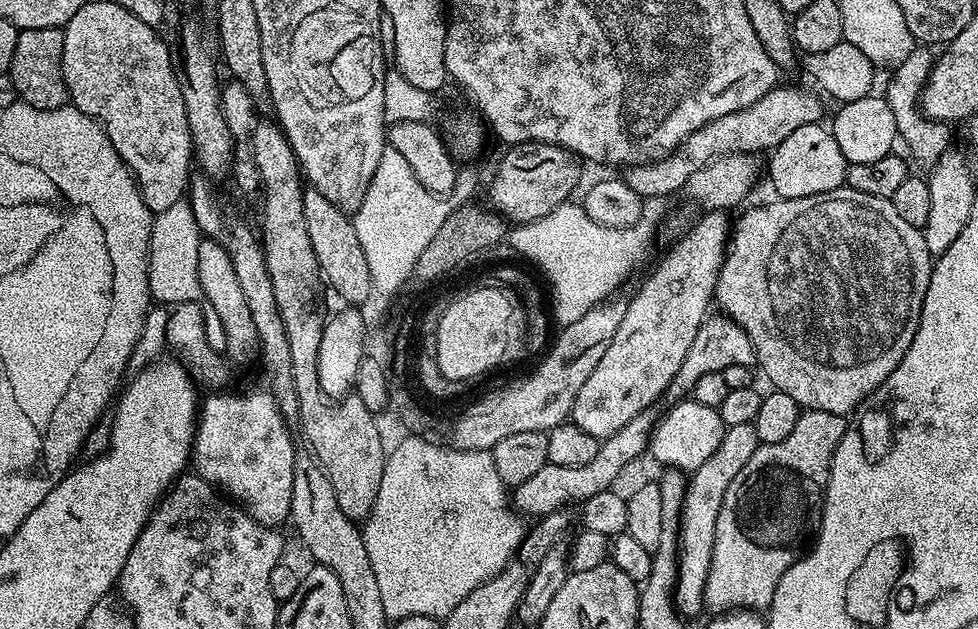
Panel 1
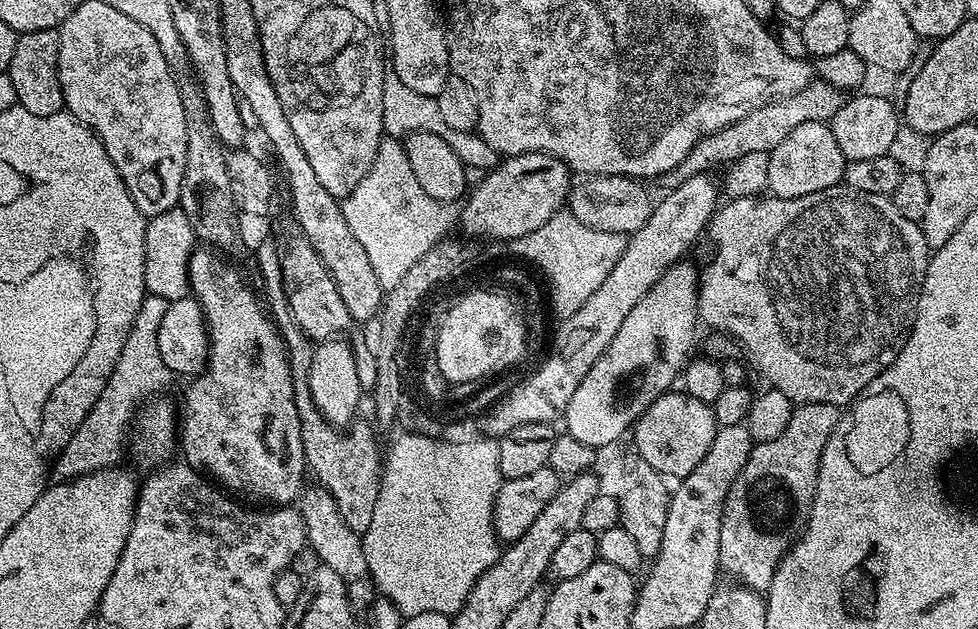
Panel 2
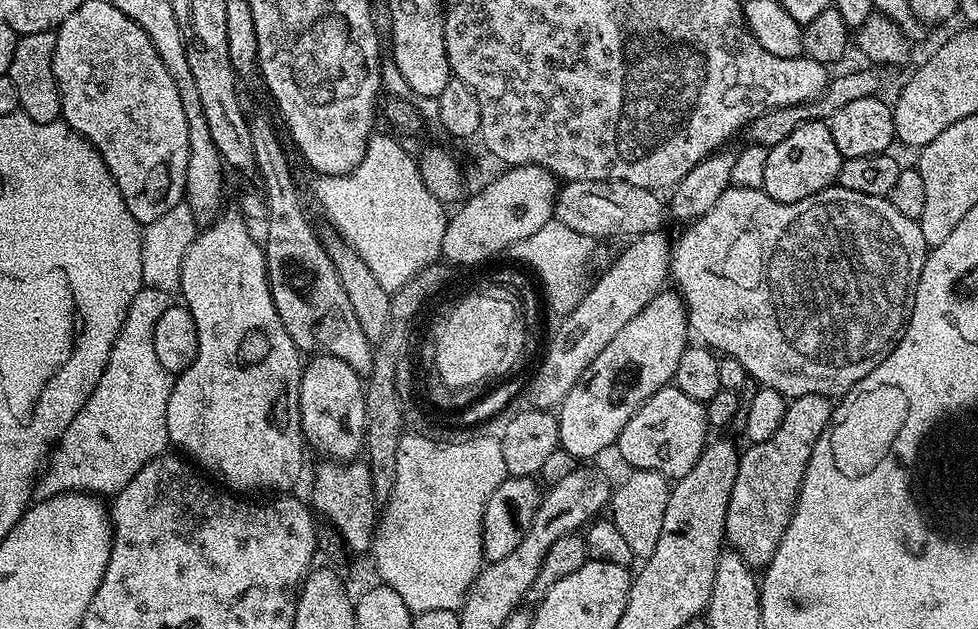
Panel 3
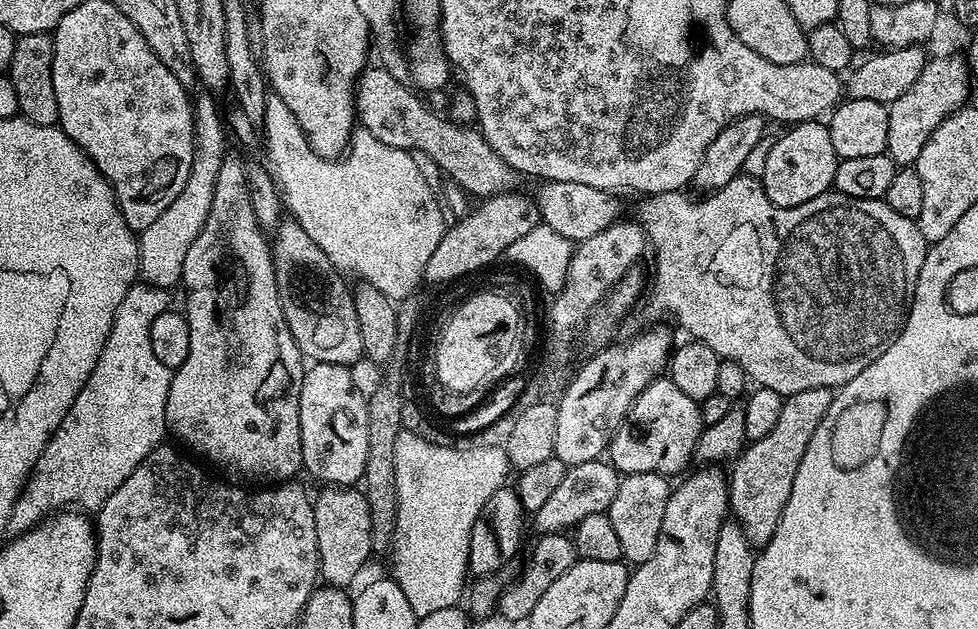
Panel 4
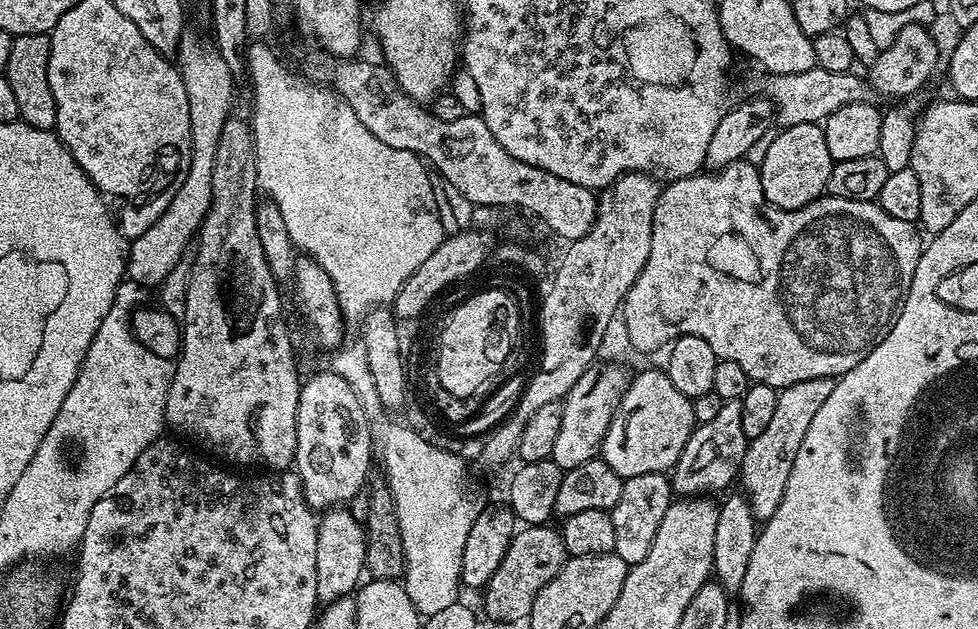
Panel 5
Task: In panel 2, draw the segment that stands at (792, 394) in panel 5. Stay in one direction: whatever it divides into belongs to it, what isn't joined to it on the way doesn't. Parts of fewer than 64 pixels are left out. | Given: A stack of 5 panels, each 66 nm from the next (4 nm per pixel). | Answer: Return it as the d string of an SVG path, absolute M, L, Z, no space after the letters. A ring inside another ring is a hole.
M798 404L793 407L786 431L779 438L753 447L746 466L734 478L734 486L730 486L730 494L726 494L726 506L722 510L720 566L732 575L729 577L756 592L767 593L781 558L808 523L822 450L841 419L842 412L837 405Z

